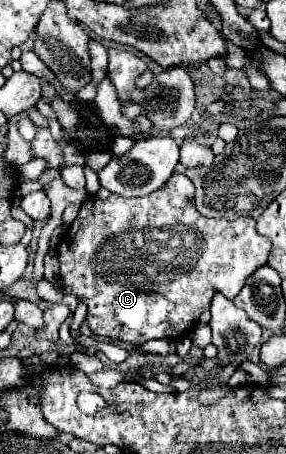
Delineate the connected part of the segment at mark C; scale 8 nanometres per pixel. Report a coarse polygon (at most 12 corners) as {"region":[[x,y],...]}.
{"region":[[174,174],[58,244],[92,334],[182,340],[266,264],[254,218]]}

